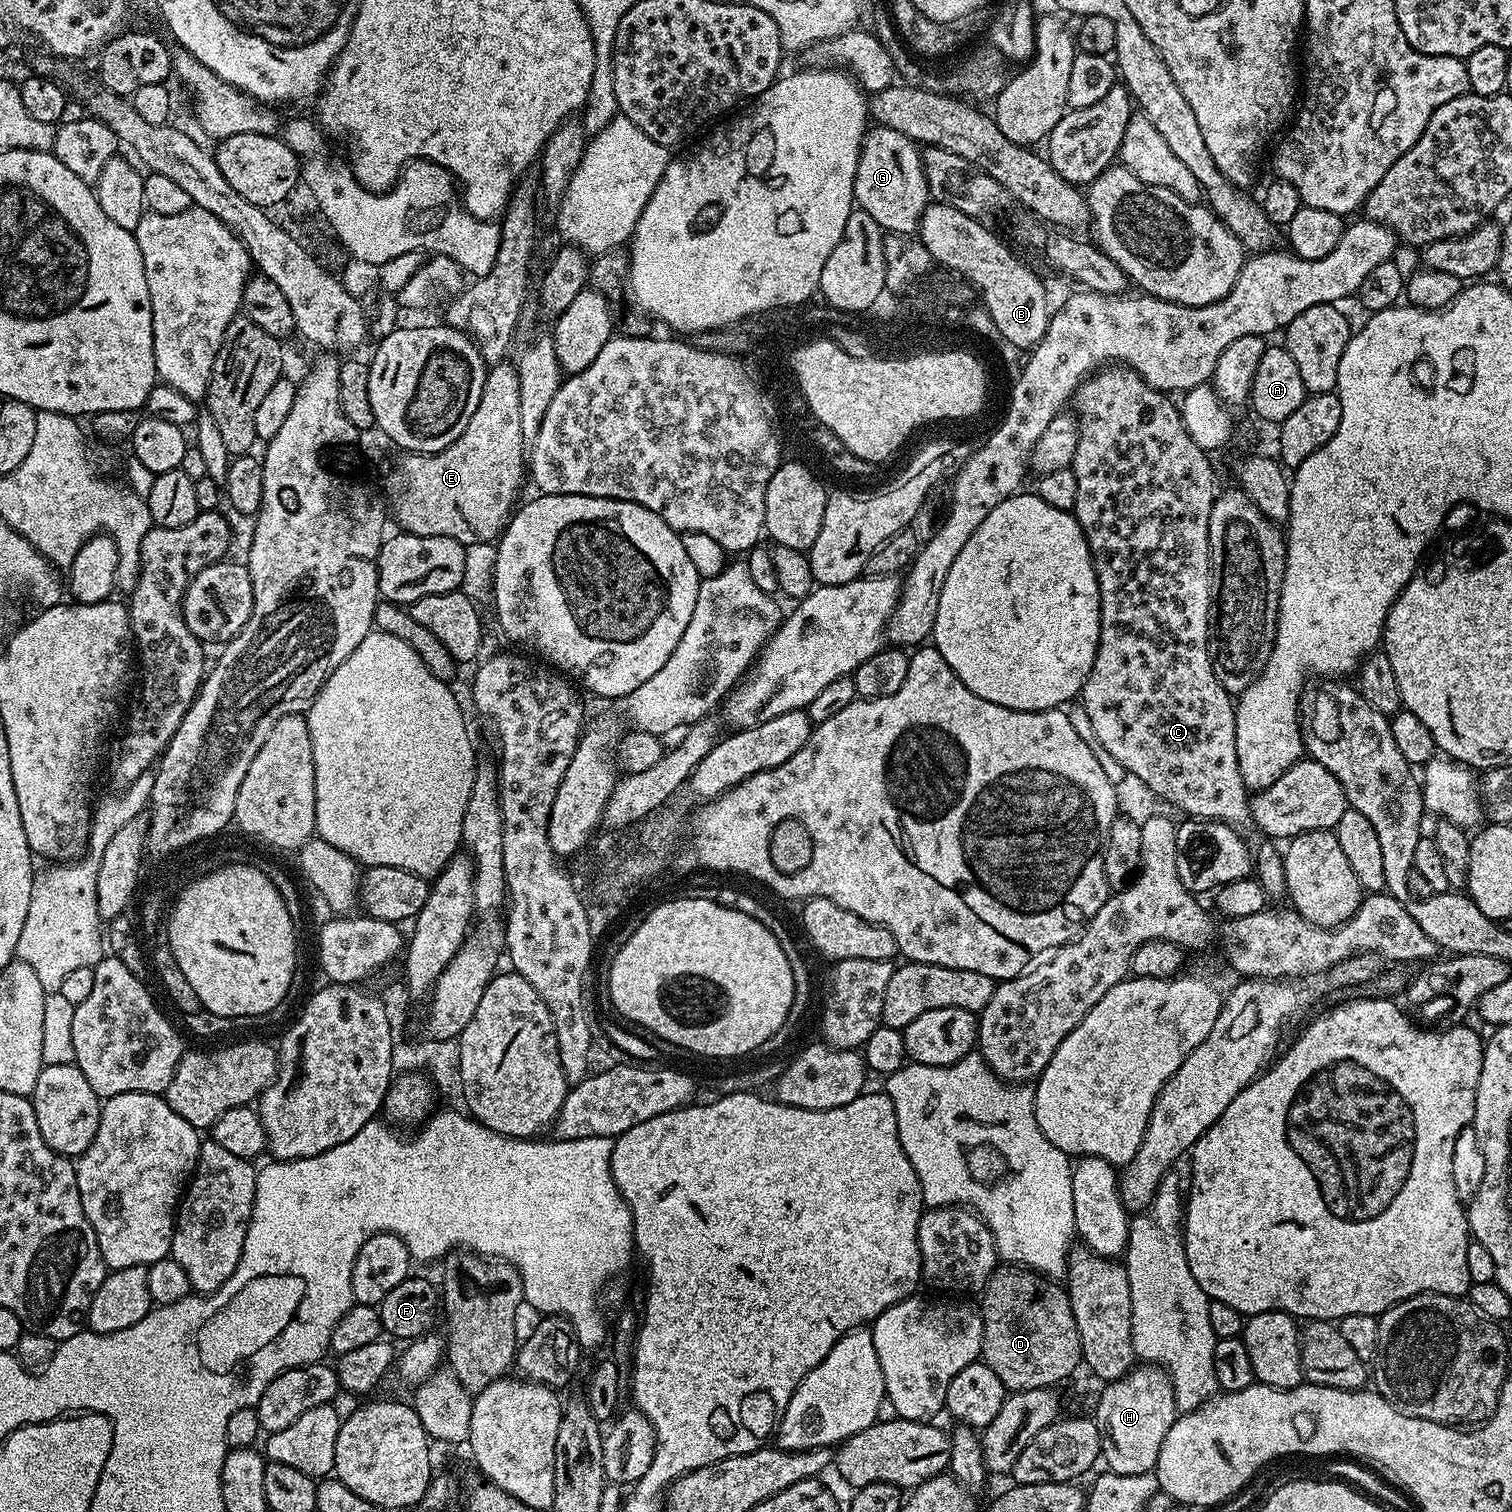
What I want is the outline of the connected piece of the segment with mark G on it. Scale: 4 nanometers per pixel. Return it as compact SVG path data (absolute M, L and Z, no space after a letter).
M881 126L869 127L858 158L858 170L854 174L854 204L855 207L866 210L874 222L888 234L912 234L920 227L922 214L930 203L926 174L924 173L924 157L915 140L899 133L898 130Z

